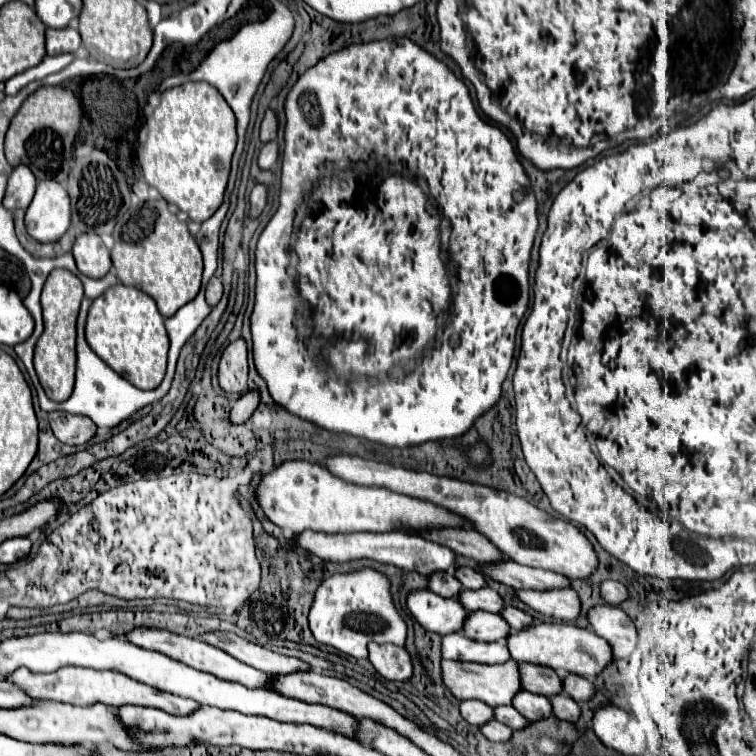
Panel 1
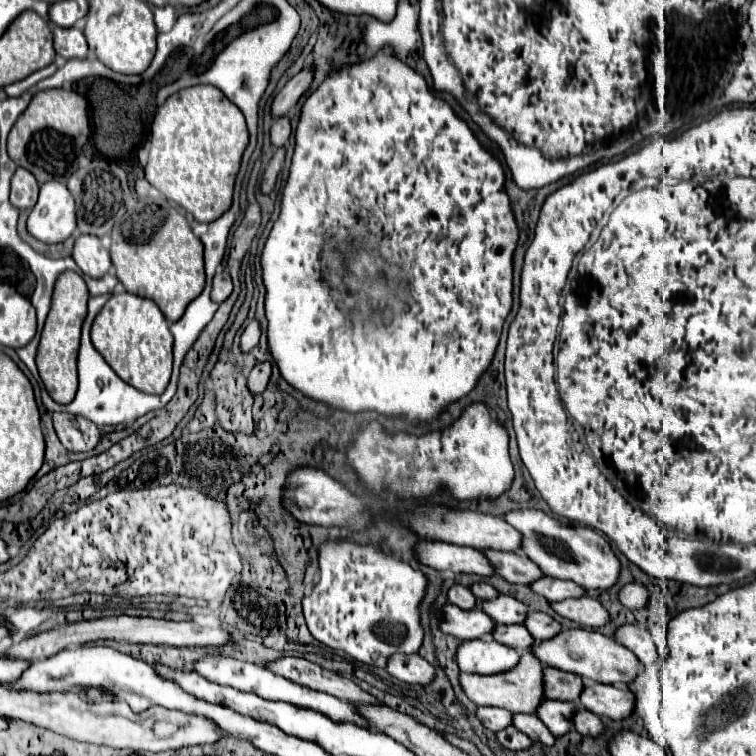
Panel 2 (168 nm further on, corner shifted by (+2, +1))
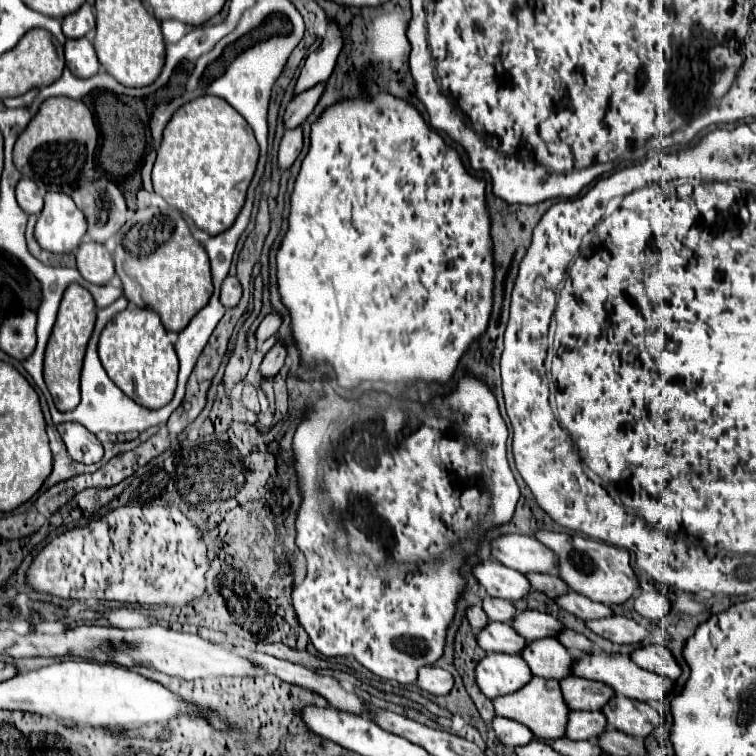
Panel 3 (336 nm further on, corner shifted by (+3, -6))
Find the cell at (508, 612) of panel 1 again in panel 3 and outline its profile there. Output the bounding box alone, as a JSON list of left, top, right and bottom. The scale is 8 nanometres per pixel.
[557,629,591,657]

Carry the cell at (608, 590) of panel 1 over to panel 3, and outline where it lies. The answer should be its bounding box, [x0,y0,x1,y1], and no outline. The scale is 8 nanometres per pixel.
[635,591,671,621]

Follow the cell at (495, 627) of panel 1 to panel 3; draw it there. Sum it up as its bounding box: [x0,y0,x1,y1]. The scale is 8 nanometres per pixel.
[521,639,575,679]

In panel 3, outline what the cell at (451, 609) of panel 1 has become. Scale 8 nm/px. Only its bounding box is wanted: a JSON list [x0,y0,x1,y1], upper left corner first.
[477,621,527,653]

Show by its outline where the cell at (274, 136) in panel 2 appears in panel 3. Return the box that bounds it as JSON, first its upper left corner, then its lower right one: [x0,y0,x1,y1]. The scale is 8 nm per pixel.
[283,83,323,129]

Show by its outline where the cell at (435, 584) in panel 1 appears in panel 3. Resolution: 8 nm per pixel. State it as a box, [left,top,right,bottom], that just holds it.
[467,605,487,631]

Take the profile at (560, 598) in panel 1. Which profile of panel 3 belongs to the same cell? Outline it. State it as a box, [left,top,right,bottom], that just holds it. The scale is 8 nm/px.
[583,615,649,645]

